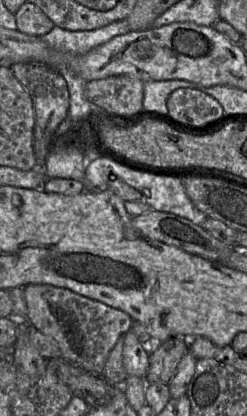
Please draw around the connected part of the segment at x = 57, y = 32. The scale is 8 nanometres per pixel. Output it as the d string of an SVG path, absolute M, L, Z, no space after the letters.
M121 20L87 31L70 31L55 26L49 33L42 36L42 39L51 47L82 55L112 38L130 31L128 23Z

